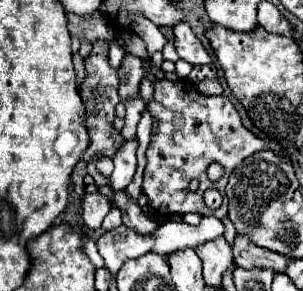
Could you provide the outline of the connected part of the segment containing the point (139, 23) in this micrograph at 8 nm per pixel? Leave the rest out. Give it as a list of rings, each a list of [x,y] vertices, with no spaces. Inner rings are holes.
[[[135,16],[133,18],[133,26],[131,26],[131,30],[147,44],[147,50],[149,50],[149,54],[155,54],[155,52],[161,52],[163,50],[163,46],[167,44],[167,40],[165,40],[165,36],[163,36],[163,32],[151,22],[151,20],[147,20],[147,18],[143,18],[143,16]]]

